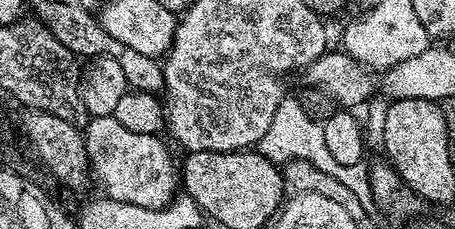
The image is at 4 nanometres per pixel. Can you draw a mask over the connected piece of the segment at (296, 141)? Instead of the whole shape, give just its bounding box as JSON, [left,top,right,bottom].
[255,96,372,206]

